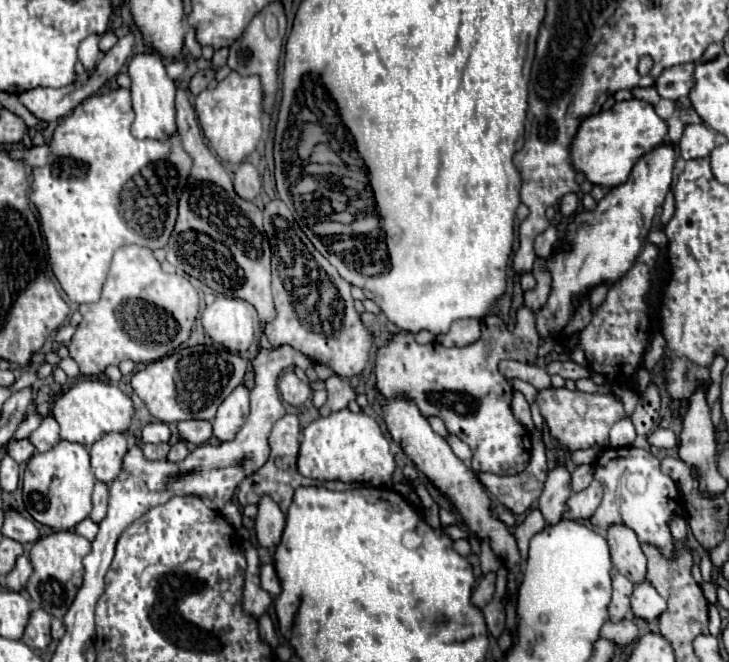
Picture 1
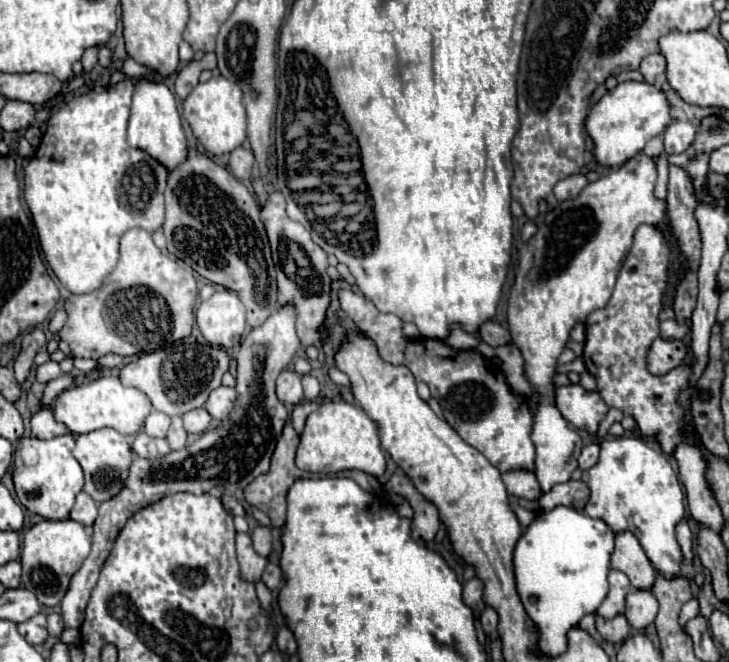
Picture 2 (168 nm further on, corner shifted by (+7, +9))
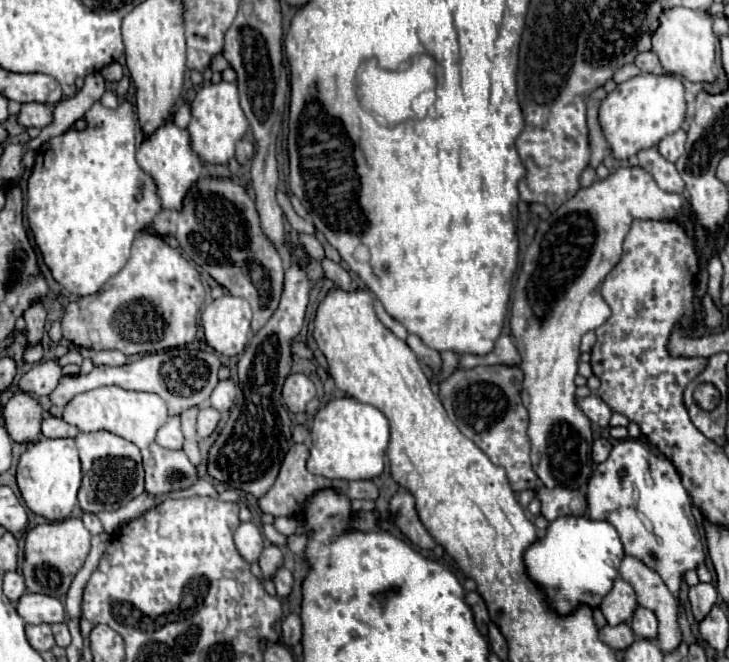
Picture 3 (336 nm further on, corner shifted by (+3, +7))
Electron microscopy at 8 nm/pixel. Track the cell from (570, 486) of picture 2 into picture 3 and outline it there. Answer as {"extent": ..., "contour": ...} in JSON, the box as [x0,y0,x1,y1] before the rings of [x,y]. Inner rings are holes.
{"extent":[537,487,573,521],"contour":[[[541,487],[541,489],[537,489],[537,499],[541,501],[541,515],[547,521],[553,521],[561,515],[569,515],[571,497],[573,497],[573,493],[569,489],[563,489],[563,487],[555,487],[555,489]]]}

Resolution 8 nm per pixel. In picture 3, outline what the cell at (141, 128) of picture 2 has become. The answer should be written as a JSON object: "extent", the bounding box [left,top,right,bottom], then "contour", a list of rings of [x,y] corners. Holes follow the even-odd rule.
{"extent":[137,123,203,211],"contour":[[[165,123],[141,143],[141,147],[137,149],[137,163],[155,181],[161,209],[169,211],[181,211],[181,199],[185,199],[185,191],[189,191],[189,187],[203,175],[203,163],[189,145],[189,133],[175,127],[173,123]]]}

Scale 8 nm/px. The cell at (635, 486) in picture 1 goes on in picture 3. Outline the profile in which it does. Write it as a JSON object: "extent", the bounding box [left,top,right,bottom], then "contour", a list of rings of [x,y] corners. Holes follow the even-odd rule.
{"extent":[587,439,705,595],"contour":[[[623,439],[615,443],[607,461],[599,463],[589,479],[587,505],[591,519],[609,521],[617,529],[625,555],[657,571],[673,595],[679,593],[683,573],[697,569],[705,561],[699,529],[691,513],[691,499],[675,467],[665,457],[651,453],[641,441]],[[621,469],[627,469],[625,477],[619,477]]]}

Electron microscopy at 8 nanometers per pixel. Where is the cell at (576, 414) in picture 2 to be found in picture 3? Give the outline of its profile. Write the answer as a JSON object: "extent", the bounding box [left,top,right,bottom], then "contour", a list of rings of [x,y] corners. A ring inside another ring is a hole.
{"extent":[579,395,613,427],"contour":[[[589,395],[585,399],[579,399],[579,407],[593,423],[597,423],[601,427],[609,427],[609,419],[611,419],[613,411],[609,409],[609,405],[601,397]]]}

